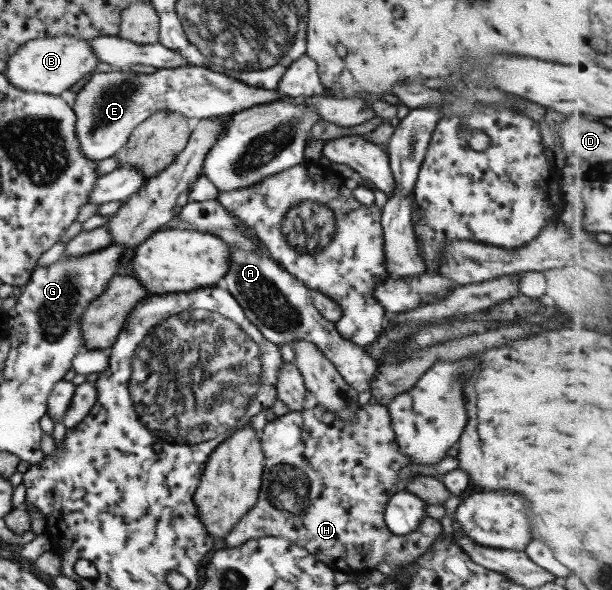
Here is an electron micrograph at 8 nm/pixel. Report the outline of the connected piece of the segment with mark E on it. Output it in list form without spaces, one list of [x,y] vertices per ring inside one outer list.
[[[181,65],[171,69],[155,69],[151,74],[145,73],[126,73],[119,71],[116,67],[109,72],[93,73],[91,77],[75,92],[73,105],[75,122],[74,131],[79,143],[80,155],[89,161],[101,161],[112,157],[127,142],[129,134],[133,128],[147,116],[155,111],[175,111],[185,117],[197,117],[197,119],[212,118],[215,116],[237,113],[253,105],[261,103],[271,103],[279,99],[289,99],[289,103],[299,103],[299,98],[287,97],[279,94],[276,90],[254,88],[245,85],[241,81],[233,79],[230,75],[211,71],[195,65]]]

